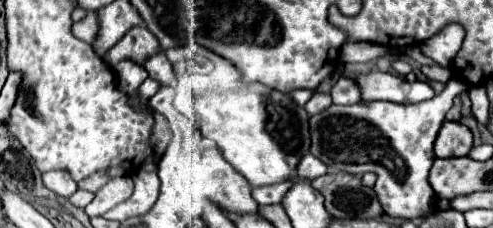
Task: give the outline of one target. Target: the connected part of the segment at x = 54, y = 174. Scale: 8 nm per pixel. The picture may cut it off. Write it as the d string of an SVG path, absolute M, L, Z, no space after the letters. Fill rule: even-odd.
M50 170L50 172L44 172L42 174L42 180L44 180L44 186L48 190L52 190L54 194L64 196L64 198L72 196L78 190L78 184L72 180L72 176L66 170Z

